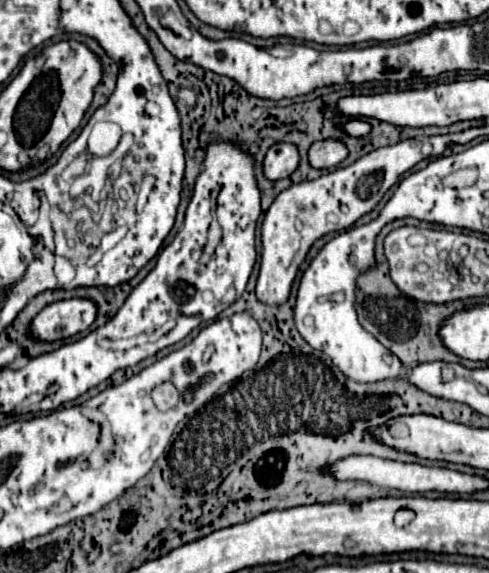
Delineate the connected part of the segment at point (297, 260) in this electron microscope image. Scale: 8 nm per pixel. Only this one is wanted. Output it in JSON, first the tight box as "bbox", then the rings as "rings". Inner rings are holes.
{"bbox":[257,140,427,306],"rings":[[[403,140],[399,144],[393,146],[385,146],[385,148],[377,148],[369,154],[365,154],[363,158],[359,158],[357,162],[353,162],[347,168],[337,168],[329,174],[323,174],[317,180],[305,180],[299,184],[293,184],[291,188],[283,190],[275,202],[271,204],[271,208],[265,214],[263,220],[263,230],[261,230],[261,240],[263,240],[263,250],[260,254],[259,278],[257,278],[257,298],[263,304],[269,306],[281,306],[289,300],[291,294],[291,284],[299,272],[299,266],[303,264],[309,248],[315,244],[315,240],[319,240],[325,234],[331,232],[339,232],[339,230],[347,230],[351,224],[355,224],[363,214],[371,212],[379,200],[385,196],[385,192],[399,180],[399,176],[403,172],[407,172],[409,168],[413,168],[417,162],[421,162],[423,158],[427,158],[421,152],[423,142],[415,142],[415,140]]]}

